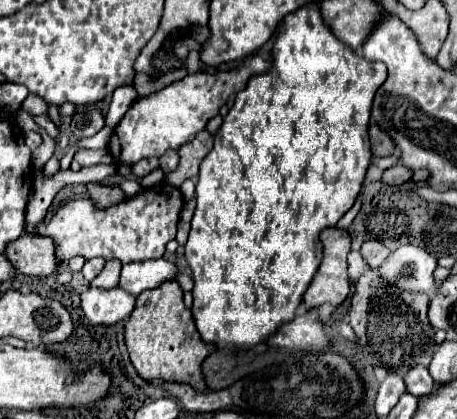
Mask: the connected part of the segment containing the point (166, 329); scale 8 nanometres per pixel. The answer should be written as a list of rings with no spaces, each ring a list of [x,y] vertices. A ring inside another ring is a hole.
[[[163,282],[163,286],[137,296],[135,310],[125,322],[125,344],[135,370],[145,380],[159,378],[165,382],[187,382],[199,392],[205,390],[201,362],[213,346],[201,340],[191,310],[183,302],[183,290],[177,282]]]

